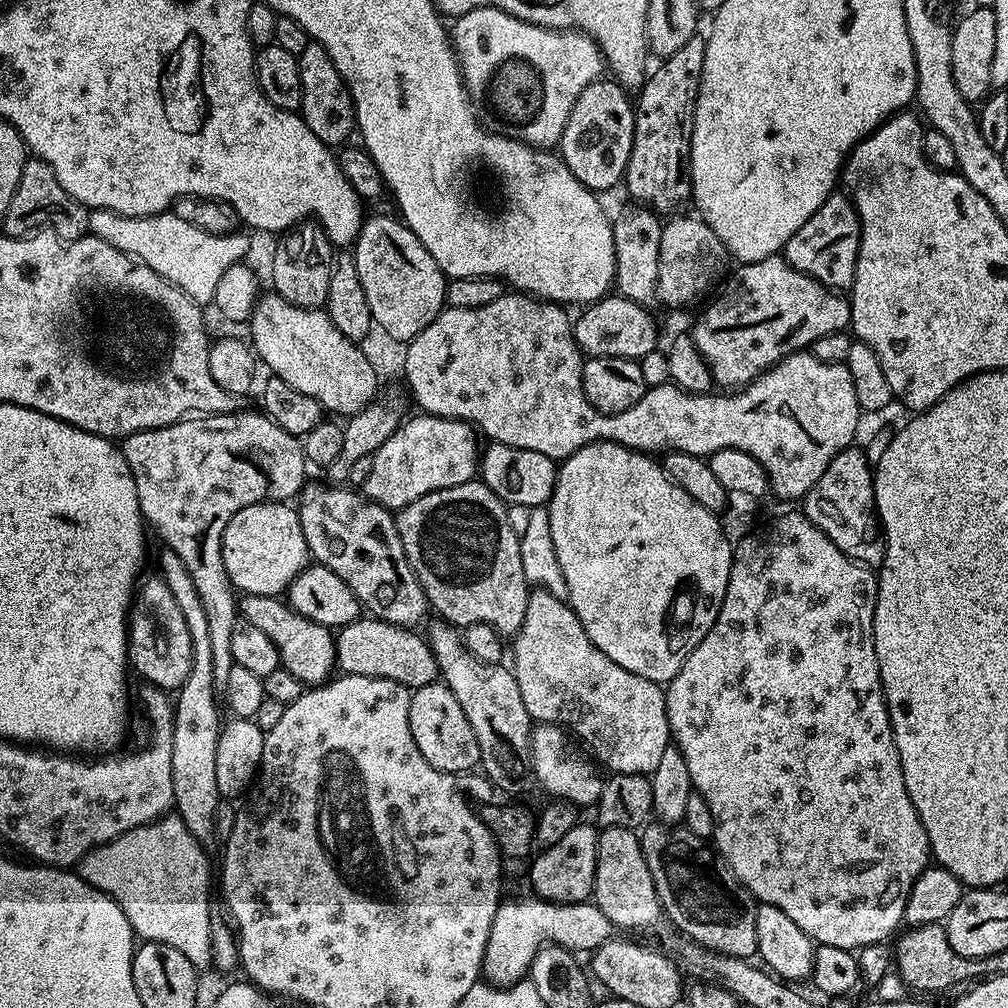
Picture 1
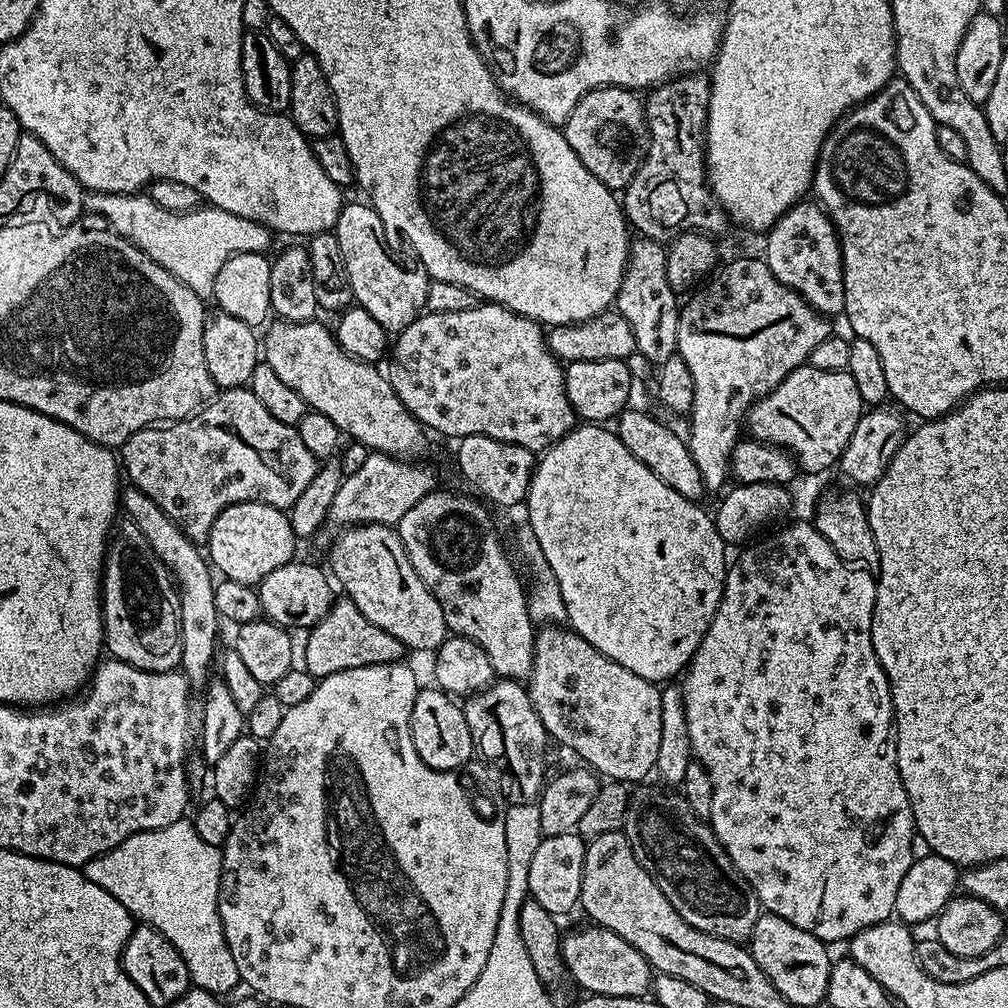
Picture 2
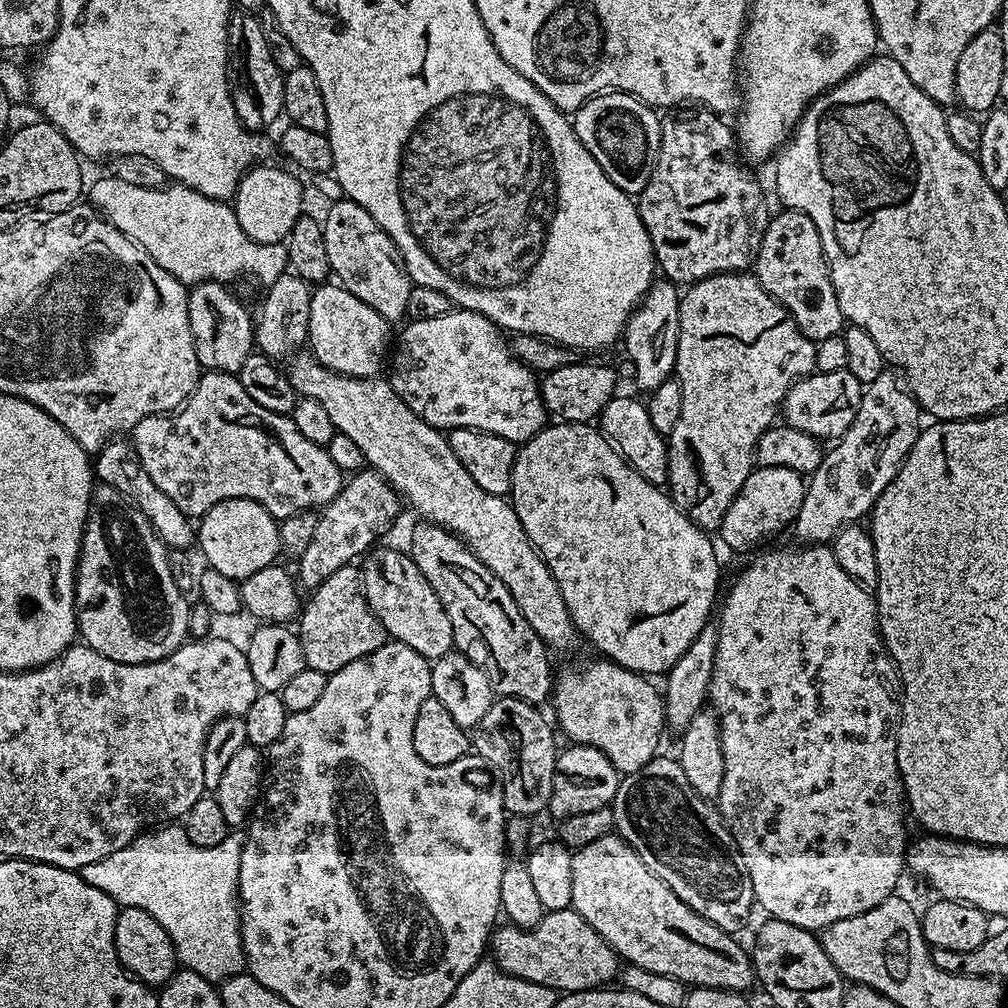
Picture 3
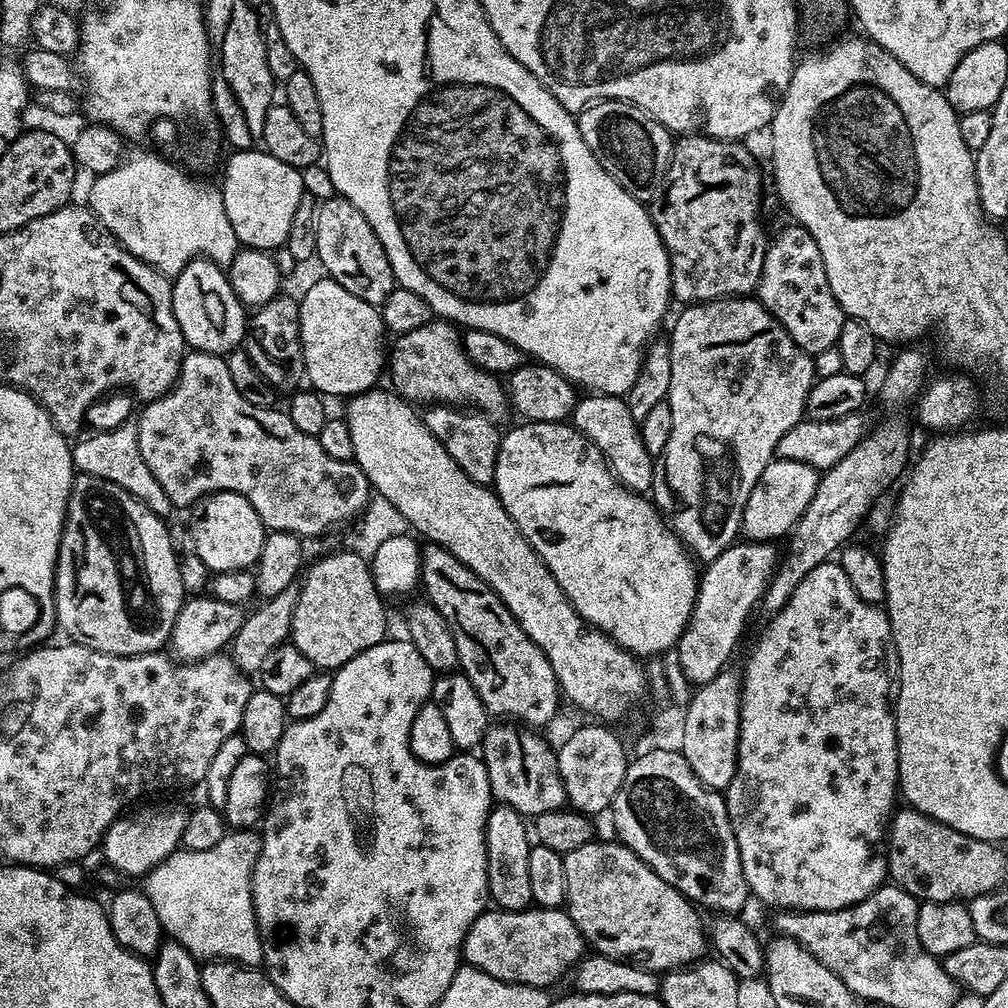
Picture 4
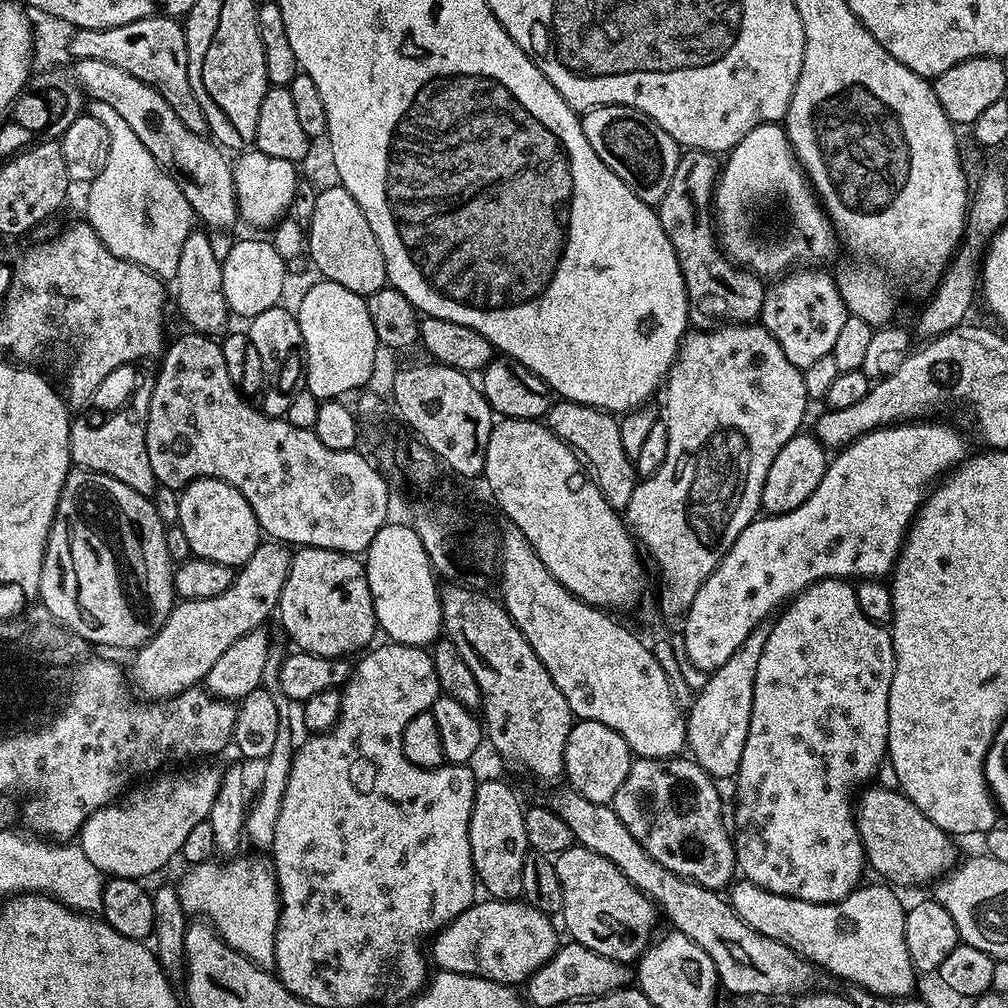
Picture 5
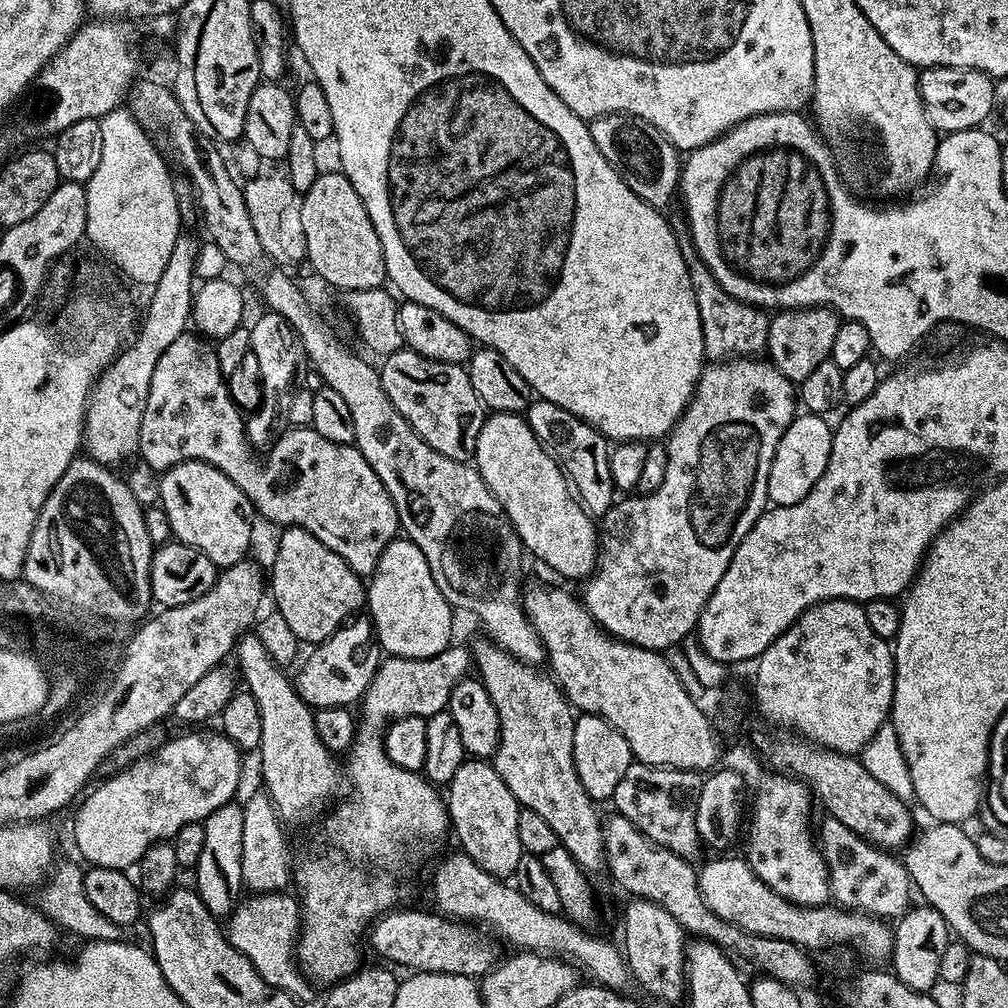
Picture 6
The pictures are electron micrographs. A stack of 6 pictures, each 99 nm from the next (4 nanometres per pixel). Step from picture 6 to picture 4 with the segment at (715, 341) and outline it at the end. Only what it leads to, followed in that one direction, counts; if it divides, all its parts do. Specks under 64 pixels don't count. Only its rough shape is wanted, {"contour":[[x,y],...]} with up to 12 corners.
{"contour":[[684,134],[650,219],[681,305],[748,296],[766,247],[746,145]]}

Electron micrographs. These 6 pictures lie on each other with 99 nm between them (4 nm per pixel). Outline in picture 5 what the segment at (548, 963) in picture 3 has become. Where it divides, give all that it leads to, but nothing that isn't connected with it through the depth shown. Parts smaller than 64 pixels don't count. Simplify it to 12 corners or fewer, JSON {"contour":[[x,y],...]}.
{"contour":[[520,900],[471,904],[431,937],[445,972],[523,985],[562,937]]}

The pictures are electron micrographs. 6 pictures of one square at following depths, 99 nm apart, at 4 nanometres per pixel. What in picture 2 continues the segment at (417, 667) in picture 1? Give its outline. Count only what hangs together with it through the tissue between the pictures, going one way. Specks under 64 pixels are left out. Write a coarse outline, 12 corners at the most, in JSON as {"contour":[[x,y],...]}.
{"contour":[[347,598],[310,629],[302,664],[317,678],[394,664],[404,644]]}

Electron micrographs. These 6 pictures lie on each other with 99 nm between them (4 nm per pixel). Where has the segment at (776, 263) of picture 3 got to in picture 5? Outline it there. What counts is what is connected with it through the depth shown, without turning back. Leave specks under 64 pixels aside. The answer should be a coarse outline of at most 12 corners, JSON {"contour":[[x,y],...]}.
{"contour":[[833,273],[765,287],[759,323],[803,370],[850,313]]}

